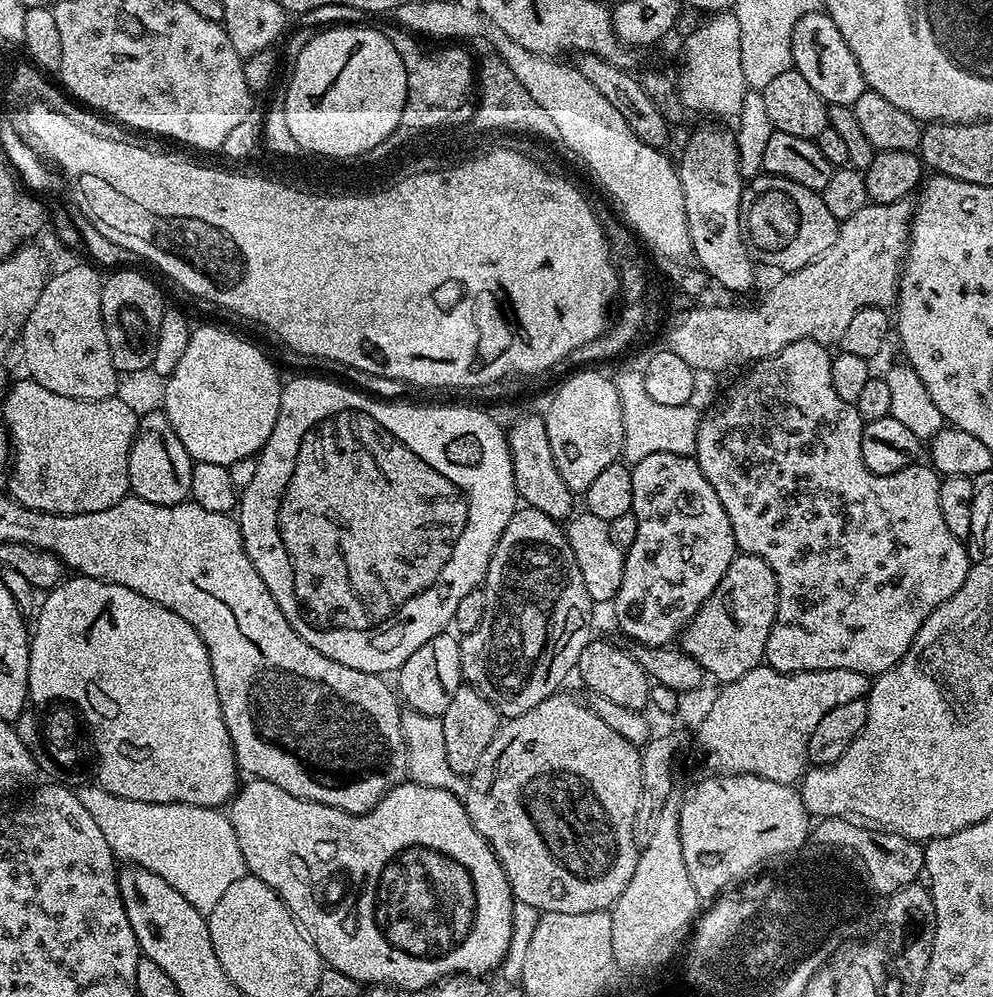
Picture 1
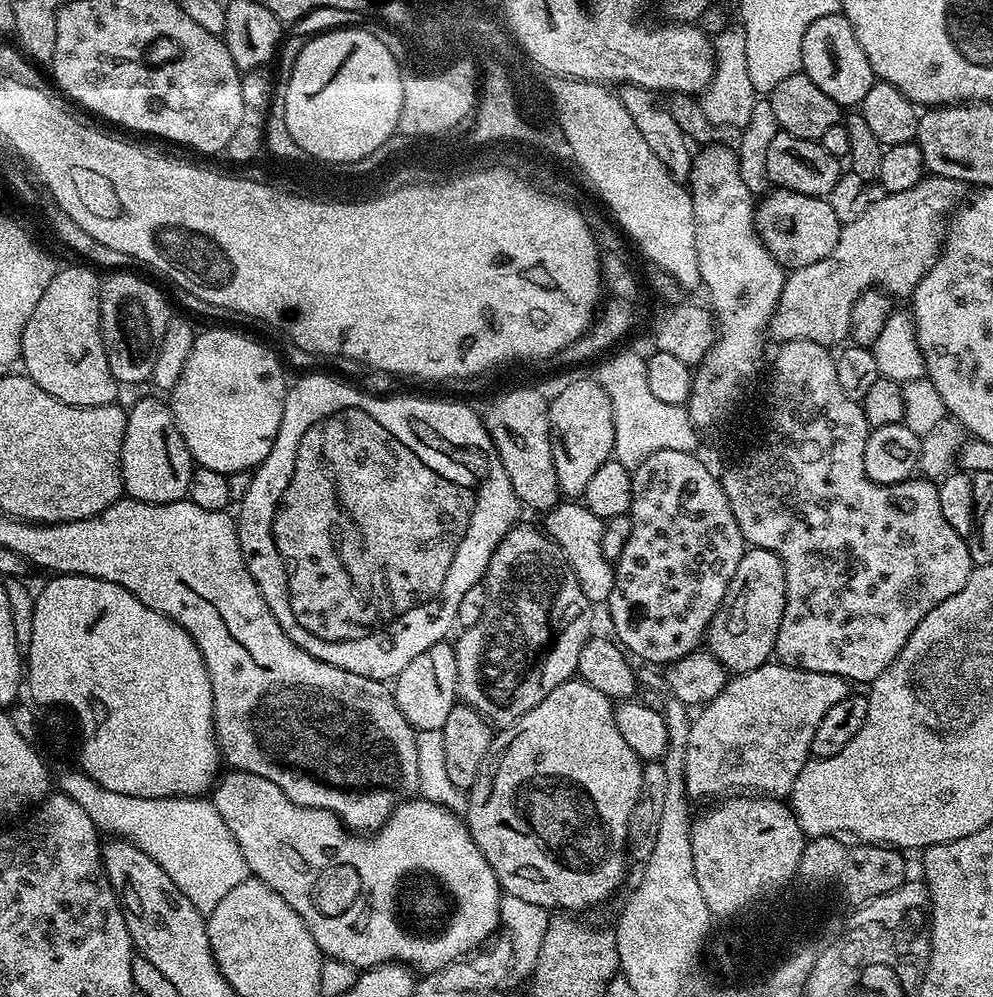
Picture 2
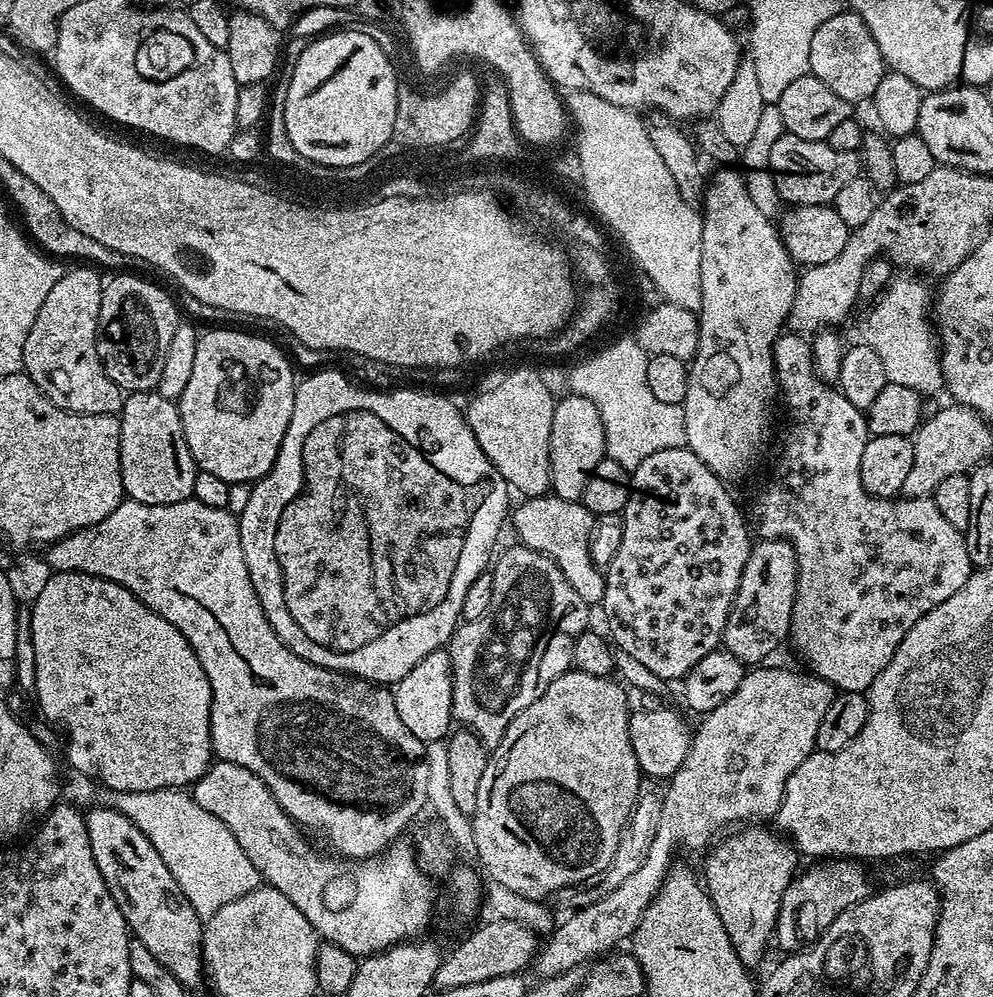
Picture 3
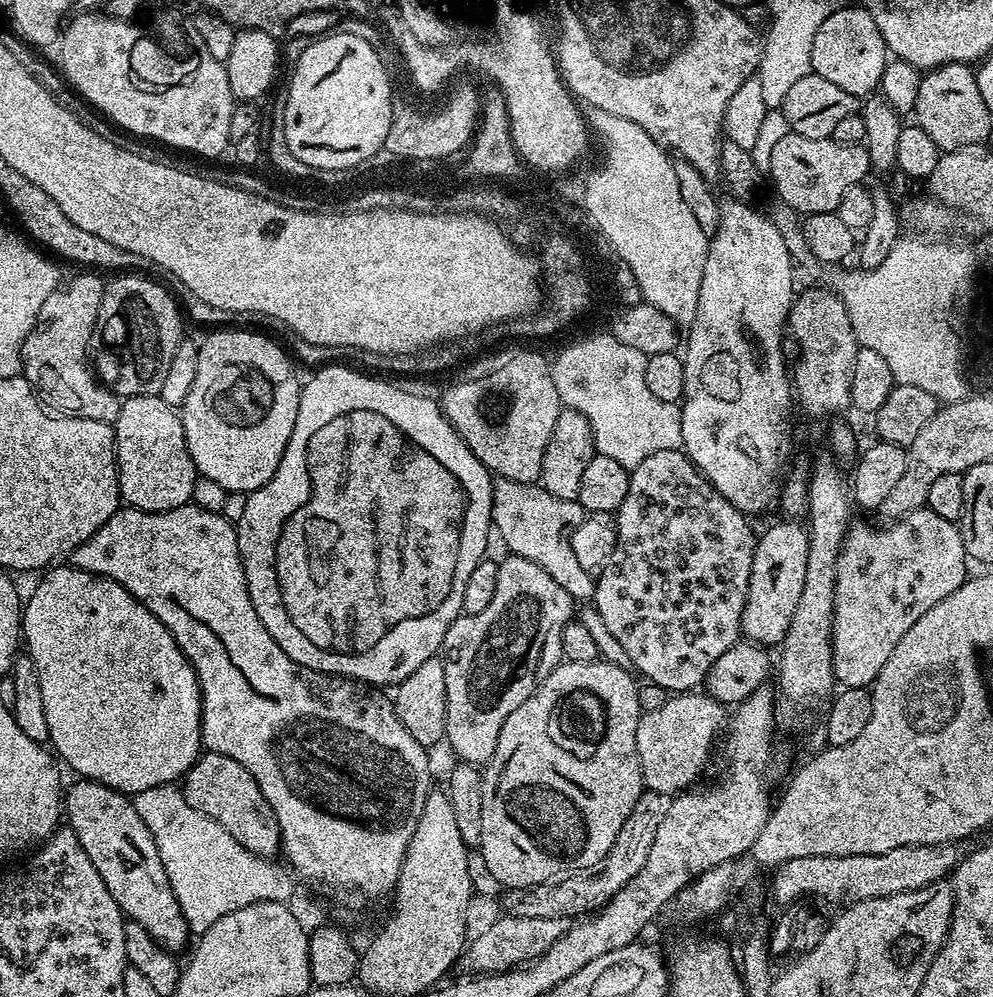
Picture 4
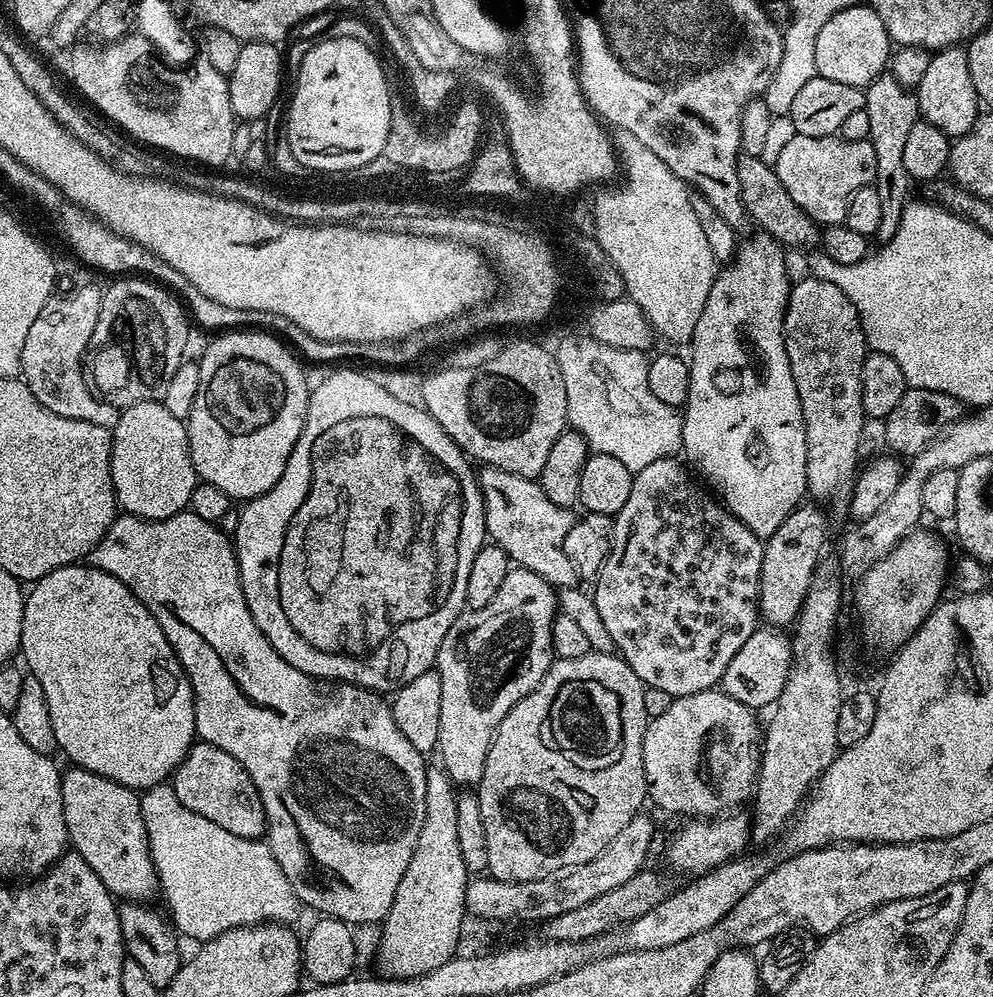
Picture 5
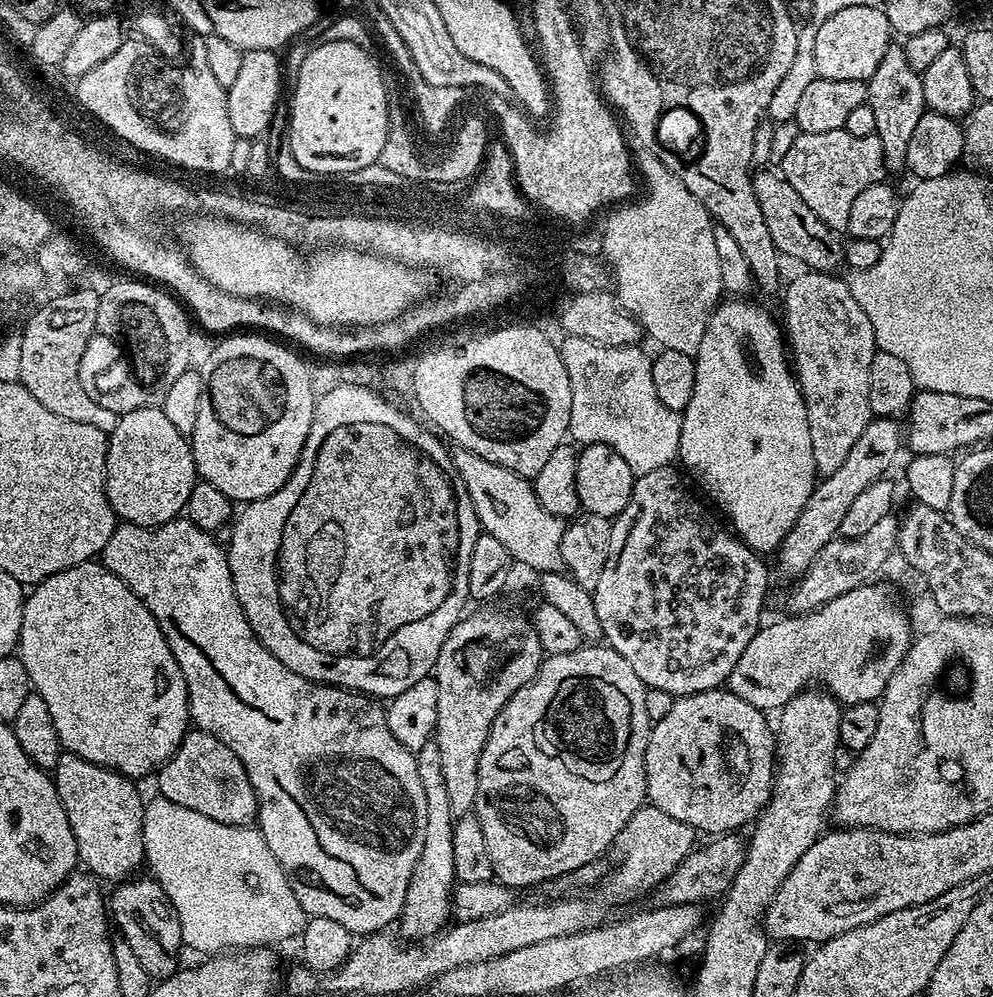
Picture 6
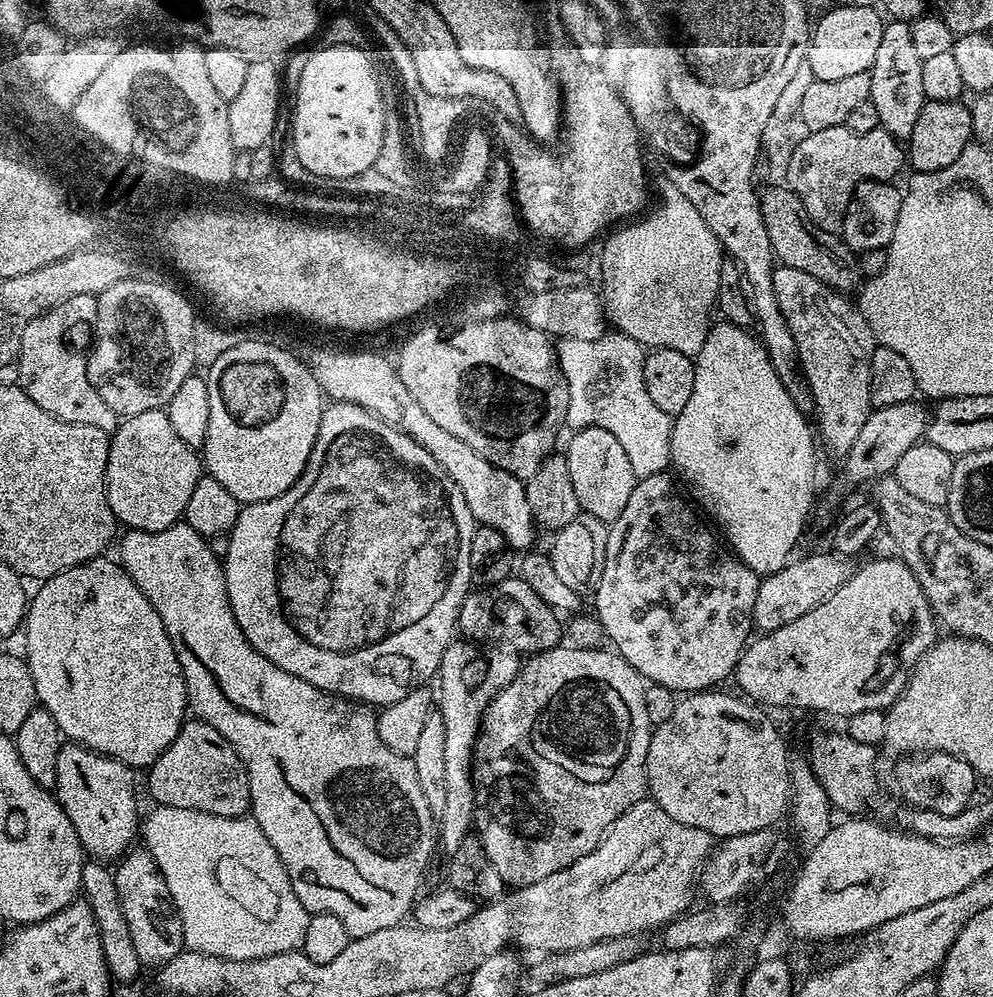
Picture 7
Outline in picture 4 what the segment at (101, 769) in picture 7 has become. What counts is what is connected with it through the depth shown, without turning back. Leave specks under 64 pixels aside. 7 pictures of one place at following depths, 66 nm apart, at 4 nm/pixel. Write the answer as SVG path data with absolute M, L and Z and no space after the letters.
M83 778L66 792L66 824L78 834L82 850L86 850L94 870L102 874L106 890L118 902L121 912L128 920L138 922L150 938L169 950L177 950L190 937L190 929L178 906L178 898L166 878L166 866L154 846L154 838L142 818L138 818L135 803L125 793L115 792L105 784Z

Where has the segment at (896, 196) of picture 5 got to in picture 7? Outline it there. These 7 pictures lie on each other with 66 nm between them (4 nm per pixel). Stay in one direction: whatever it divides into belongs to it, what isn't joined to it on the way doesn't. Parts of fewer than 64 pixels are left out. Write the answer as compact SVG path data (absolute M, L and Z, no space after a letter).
M887 21L874 56L874 62L869 69L871 74L870 100L877 107L880 125L899 140L906 140L913 132L921 108L927 101L922 85L923 61L918 58L914 42L911 41L910 30L911 25L907 21Z

